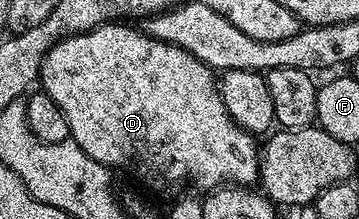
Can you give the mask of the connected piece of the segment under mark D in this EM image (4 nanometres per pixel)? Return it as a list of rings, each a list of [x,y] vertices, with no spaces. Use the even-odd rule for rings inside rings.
[[[109,23],[85,33],[76,33],[72,37],[63,37],[61,41],[57,41],[50,47],[50,51],[42,63],[38,78],[39,84],[42,86],[43,92],[48,93],[50,99],[54,99],[54,103],[58,103],[58,107],[62,107],[62,115],[66,115],[66,123],[70,123],[71,140],[76,141],[78,147],[82,147],[82,151],[86,151],[86,155],[90,155],[90,159],[102,163],[108,170],[121,169],[122,172],[137,177],[142,184],[149,185],[152,189],[164,189],[167,185],[180,185],[187,177],[197,185],[197,187],[195,186],[197,190],[204,189],[203,191],[211,191],[229,183],[245,187],[255,186],[260,175],[260,149],[257,138],[233,123],[232,116],[226,111],[226,103],[220,94],[217,74],[209,69],[206,63],[202,63],[194,55],[190,55],[190,51],[154,39],[139,28],[131,29],[128,25],[131,24]]]

